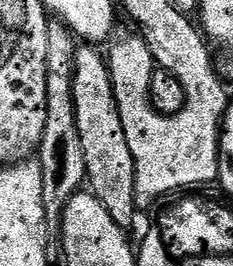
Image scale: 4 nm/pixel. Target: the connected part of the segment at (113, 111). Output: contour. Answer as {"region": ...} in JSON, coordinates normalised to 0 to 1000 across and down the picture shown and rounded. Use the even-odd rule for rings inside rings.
{"region":[[[343,169],[322,180],[313,214],[318,429],[365,590],[369,703],[395,737],[438,756],[455,801],[489,816],[506,850],[549,861],[584,823],[592,767],[575,590],[558,545],[541,545],[541,500],[524,485],[459,218],[412,192],[425,188],[408,173]]]}

